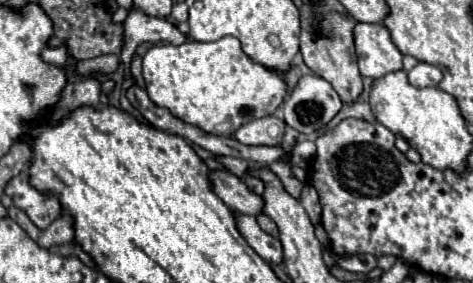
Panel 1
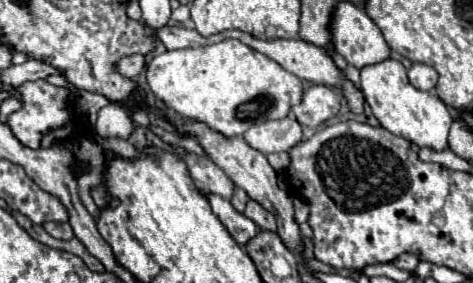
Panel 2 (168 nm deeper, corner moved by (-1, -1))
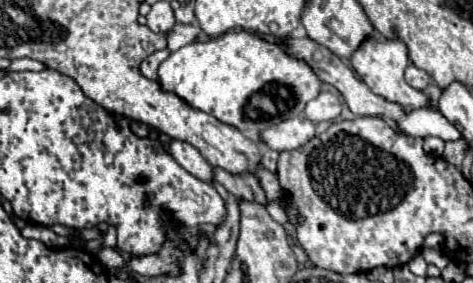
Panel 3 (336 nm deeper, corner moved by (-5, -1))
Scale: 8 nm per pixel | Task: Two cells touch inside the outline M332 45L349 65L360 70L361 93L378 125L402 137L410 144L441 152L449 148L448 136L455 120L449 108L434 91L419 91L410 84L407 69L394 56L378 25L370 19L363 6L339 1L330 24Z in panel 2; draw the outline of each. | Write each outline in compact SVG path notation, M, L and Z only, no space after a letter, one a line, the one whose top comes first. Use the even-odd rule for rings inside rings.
M339 1L336 10L332 14L330 24L332 32L332 45L342 55L349 65L362 70L367 65L376 65L386 59L395 57L378 25L370 19L363 6L354 5L350 1Z
M393 57L367 65L360 70L361 93L369 105L372 114L377 119L378 125L385 127L390 133L402 137L410 144L418 145L441 152L449 148L448 136L455 120L449 108L434 91L419 91L410 84L407 69L398 57Z

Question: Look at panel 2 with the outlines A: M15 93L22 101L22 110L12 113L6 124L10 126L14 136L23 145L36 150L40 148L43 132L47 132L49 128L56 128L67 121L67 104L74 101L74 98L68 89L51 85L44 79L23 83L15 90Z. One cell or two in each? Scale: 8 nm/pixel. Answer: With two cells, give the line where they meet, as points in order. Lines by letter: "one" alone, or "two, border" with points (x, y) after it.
A: one

